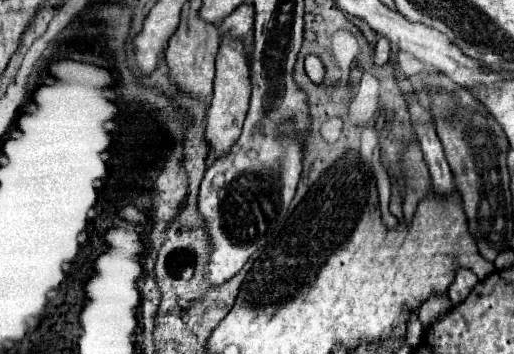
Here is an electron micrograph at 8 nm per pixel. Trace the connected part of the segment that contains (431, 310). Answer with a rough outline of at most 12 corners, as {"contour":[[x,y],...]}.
{"contour":[[447,294],[431,296],[417,310],[423,330],[451,310]]}

